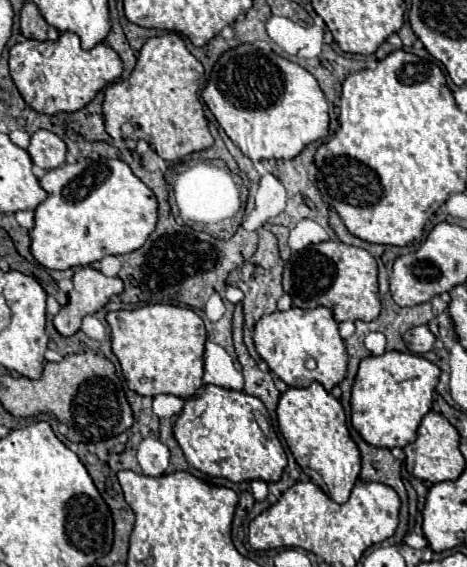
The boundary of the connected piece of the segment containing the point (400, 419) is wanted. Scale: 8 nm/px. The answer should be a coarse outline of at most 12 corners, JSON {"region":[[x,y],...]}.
{"region":[[418,354],[360,362],[352,426],[404,448],[432,410],[440,368]]}

